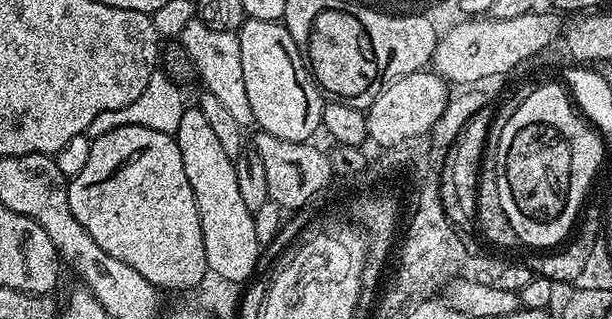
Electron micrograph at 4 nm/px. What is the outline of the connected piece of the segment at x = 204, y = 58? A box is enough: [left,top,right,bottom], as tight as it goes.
[178,17,255,128]

